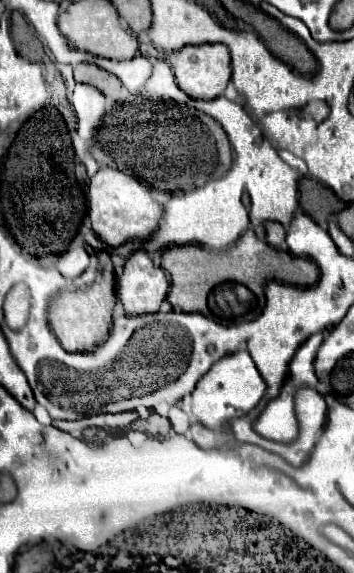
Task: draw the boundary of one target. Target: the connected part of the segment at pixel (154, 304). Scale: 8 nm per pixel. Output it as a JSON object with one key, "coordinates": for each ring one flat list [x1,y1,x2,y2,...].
{"coordinates":[[138,249,124,263,116,293,128,315,142,315,160,309,168,295,168,287,170,279,162,267,156,267,144,249]]}

